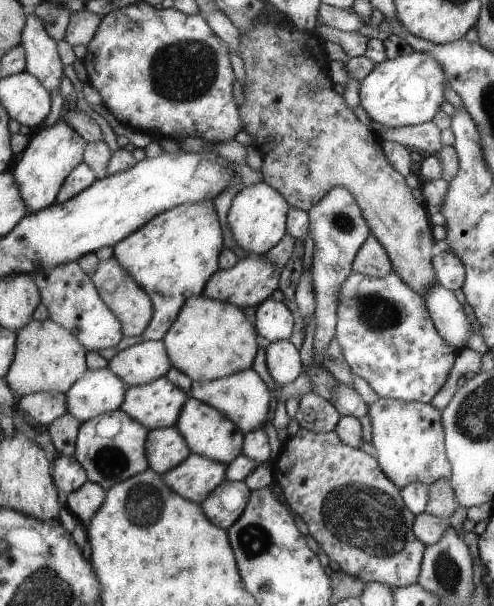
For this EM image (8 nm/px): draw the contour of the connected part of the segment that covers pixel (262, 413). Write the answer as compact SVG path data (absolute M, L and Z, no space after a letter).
M253 369L234 372L232 375L215 380L192 380L188 396L225 413L225 416L228 416L229 420L232 420L244 434L247 434L249 430L259 430L259 424L266 422L265 418L269 412L267 386L259 378L259 374L253 372Z

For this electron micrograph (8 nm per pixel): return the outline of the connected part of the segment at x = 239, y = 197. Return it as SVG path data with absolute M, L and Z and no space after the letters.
M259 181L249 186L242 186L234 192L227 211L227 228L231 232L237 246L247 254L261 256L275 246L285 234L285 214L289 210L288 201L277 192L272 185Z

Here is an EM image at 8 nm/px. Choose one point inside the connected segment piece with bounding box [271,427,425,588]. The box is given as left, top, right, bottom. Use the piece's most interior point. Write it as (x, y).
(358, 518)

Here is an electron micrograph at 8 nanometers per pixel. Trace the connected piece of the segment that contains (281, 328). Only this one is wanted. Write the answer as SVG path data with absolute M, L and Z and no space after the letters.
M271 297L257 305L255 324L257 334L268 343L288 339L293 330L293 314L285 306L285 301L275 301Z

